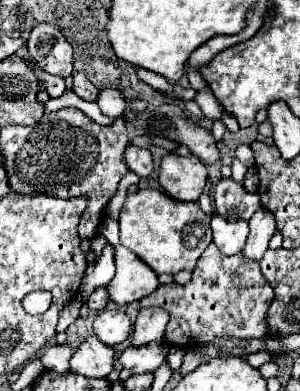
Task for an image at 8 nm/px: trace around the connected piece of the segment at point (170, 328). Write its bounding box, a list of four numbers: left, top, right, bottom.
[138,244,274,350]

